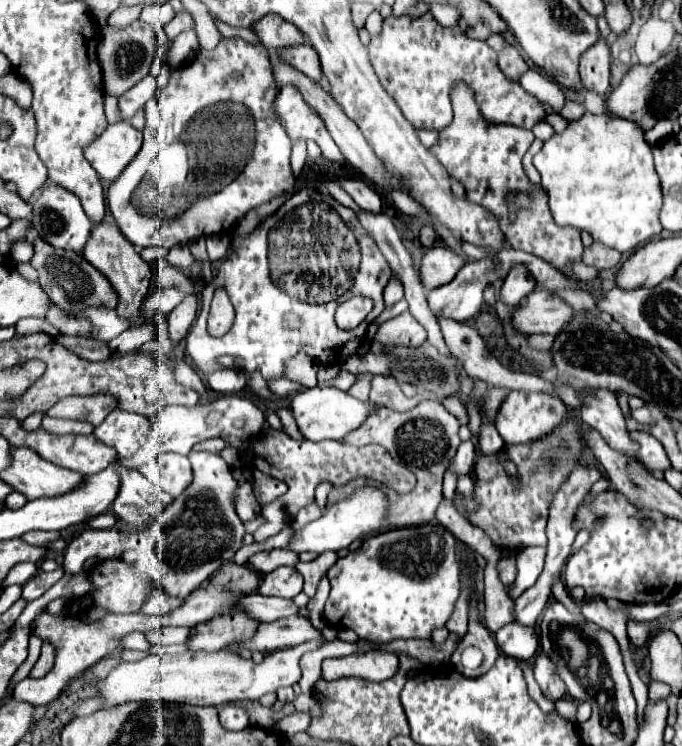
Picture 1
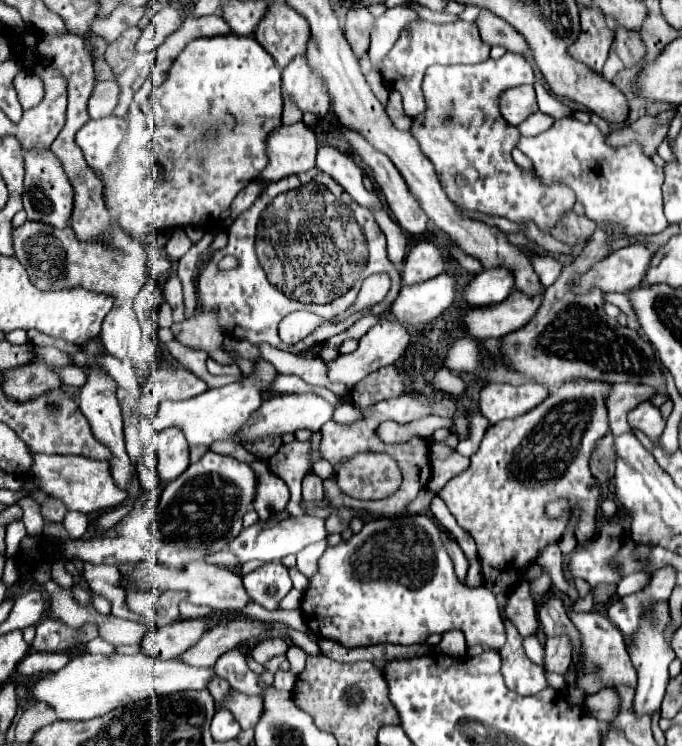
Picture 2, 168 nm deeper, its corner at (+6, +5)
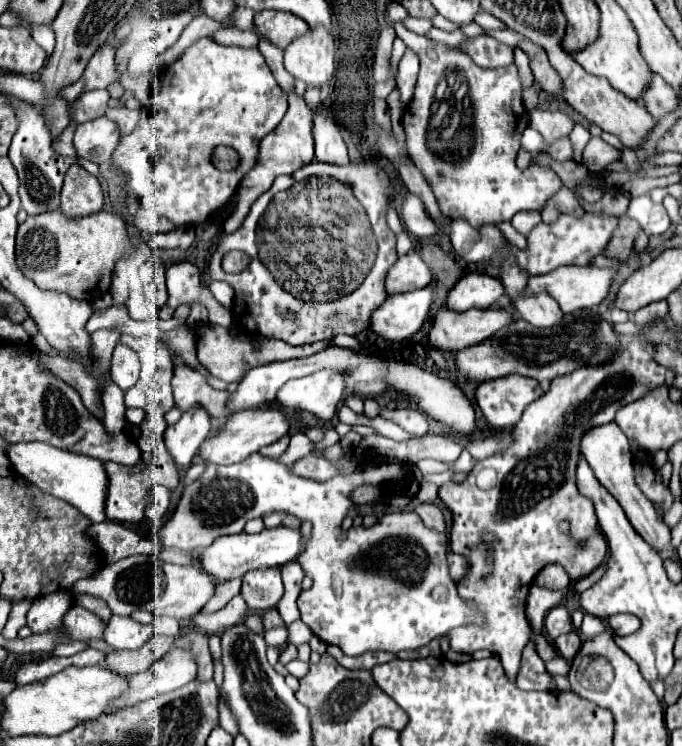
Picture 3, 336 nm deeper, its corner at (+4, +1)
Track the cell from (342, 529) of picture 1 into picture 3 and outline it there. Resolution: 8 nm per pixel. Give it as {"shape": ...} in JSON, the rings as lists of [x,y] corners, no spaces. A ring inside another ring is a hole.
{"shape":[[[278,526],[278,528],[264,528],[260,534],[248,534],[248,532],[240,532],[240,534],[232,534],[232,536],[220,536],[220,540],[214,540],[208,548],[204,548],[200,552],[200,556],[196,558],[200,568],[204,572],[208,572],[214,580],[218,582],[226,582],[232,578],[240,578],[244,576],[248,570],[256,570],[256,568],[268,568],[268,566],[282,566],[286,562],[290,562],[292,558],[296,558],[298,550],[300,550],[300,530],[292,530],[286,526]]]}

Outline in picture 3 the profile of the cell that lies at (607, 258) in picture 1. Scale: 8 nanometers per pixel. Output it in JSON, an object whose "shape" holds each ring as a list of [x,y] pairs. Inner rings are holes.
{"shape":[[[566,186],[560,188],[560,192],[556,192],[556,196],[552,196],[552,200],[548,200],[548,204],[544,204],[544,208],[542,208],[542,222],[546,222],[546,224],[554,222],[560,212],[582,216],[582,206],[580,206],[578,198]]]}

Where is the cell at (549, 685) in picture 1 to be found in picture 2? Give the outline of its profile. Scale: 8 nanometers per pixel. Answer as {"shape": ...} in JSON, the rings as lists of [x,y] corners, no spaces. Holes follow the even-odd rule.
{"shape":[[[566,636],[548,638],[544,646],[544,670],[554,674],[566,674],[570,668],[572,644]]]}

